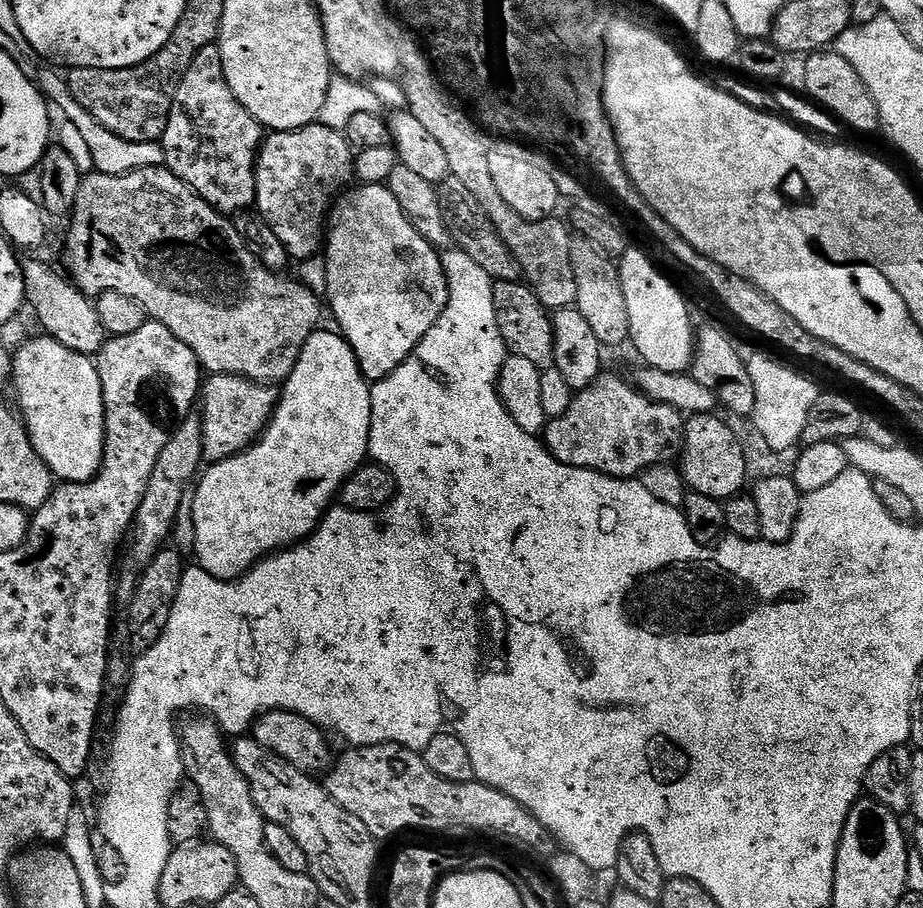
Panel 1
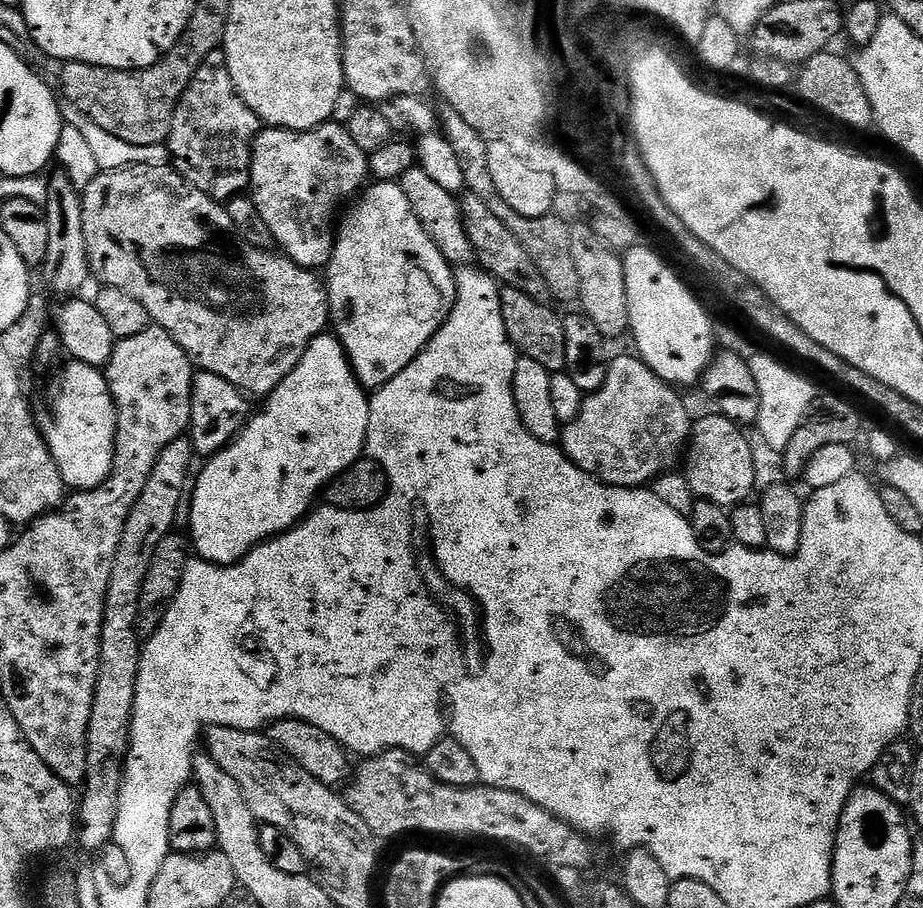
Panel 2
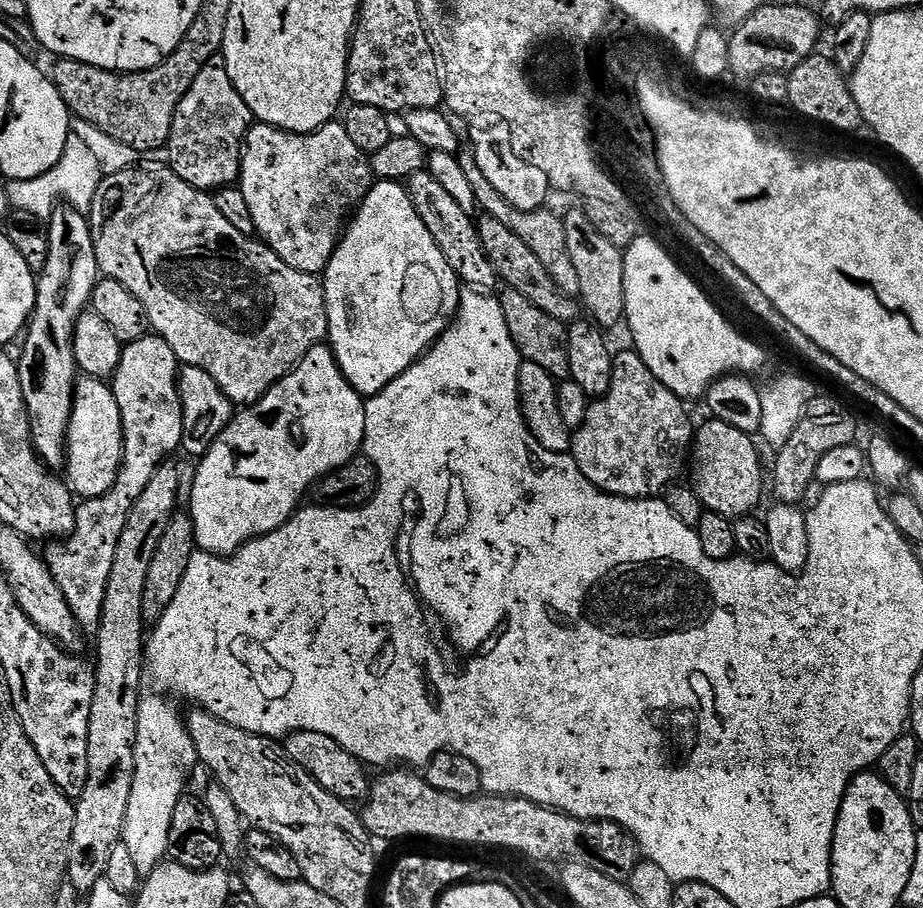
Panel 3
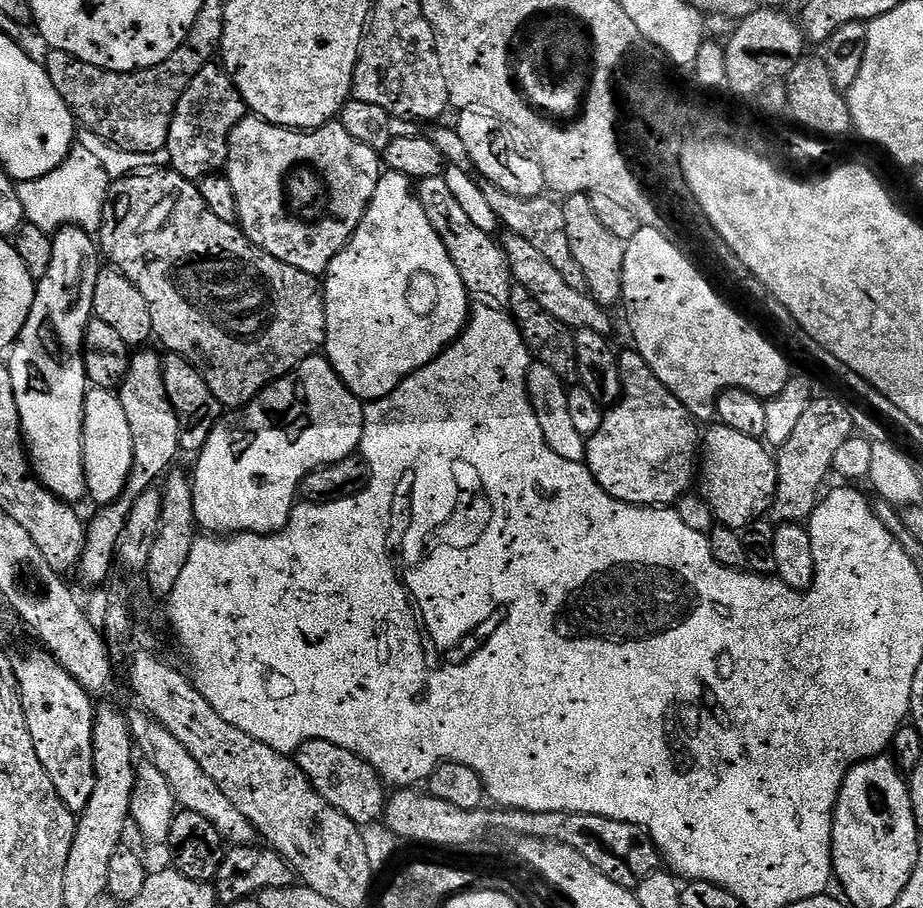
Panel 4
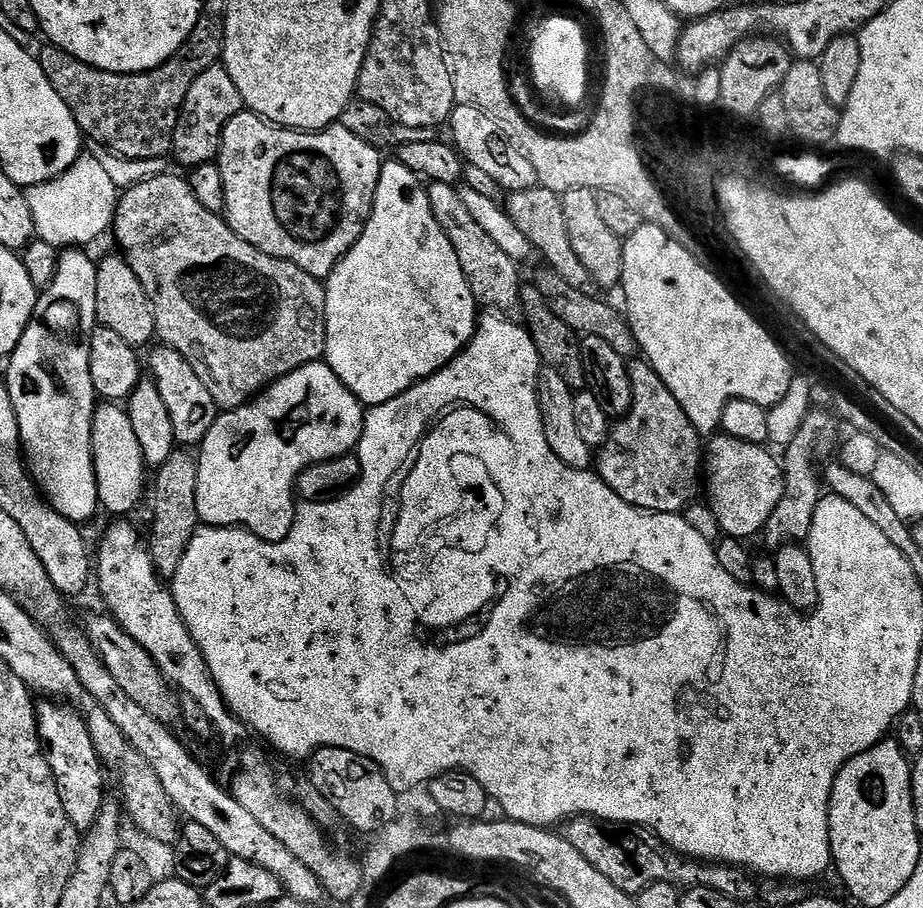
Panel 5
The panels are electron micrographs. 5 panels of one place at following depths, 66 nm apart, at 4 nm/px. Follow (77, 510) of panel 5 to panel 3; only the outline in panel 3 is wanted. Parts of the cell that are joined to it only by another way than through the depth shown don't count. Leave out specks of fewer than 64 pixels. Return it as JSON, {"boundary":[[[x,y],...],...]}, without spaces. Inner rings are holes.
{"boundary":[[[57,206],[46,221],[50,254],[46,270],[38,273],[36,309],[26,325],[24,349],[18,355],[22,394],[32,424],[32,445],[49,470],[65,467],[72,401],[76,398],[78,369],[74,356],[74,330],[78,318],[92,303],[94,286],[101,279],[89,217],[69,206]]]}

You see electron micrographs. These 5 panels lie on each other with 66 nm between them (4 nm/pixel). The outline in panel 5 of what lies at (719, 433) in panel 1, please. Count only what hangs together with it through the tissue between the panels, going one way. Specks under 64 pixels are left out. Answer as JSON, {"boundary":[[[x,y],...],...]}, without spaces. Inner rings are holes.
{"boundary":[[[718,434],[711,437],[708,443],[704,452],[704,494],[707,494],[707,504],[717,515],[721,533],[741,540],[748,540],[754,534],[759,535],[785,493],[781,461],[777,457],[775,459],[763,445],[743,442],[733,436]]]}

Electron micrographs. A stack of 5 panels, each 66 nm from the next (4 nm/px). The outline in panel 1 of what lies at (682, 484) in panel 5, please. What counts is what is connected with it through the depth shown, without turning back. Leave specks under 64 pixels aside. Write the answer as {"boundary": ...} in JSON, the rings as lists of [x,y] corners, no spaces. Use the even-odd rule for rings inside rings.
{"boundary":[[[601,371],[600,377],[591,386],[581,388],[573,395],[570,410],[566,410],[562,418],[548,421],[542,433],[542,443],[548,453],[566,466],[594,470],[619,480],[639,477],[640,473],[655,464],[673,463],[684,447],[685,413],[674,406],[651,400],[631,379],[623,380],[618,373],[608,371]]]}

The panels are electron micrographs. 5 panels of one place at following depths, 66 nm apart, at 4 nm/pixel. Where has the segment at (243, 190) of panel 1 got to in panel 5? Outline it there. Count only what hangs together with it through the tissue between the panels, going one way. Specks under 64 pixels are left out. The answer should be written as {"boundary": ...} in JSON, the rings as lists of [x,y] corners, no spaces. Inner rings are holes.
{"boundary":[[[223,63],[210,66],[210,70],[202,70],[202,74],[194,78],[194,86],[190,86],[190,94],[186,94],[178,126],[174,130],[171,155],[176,156],[177,162],[185,164],[185,169],[188,170],[197,168],[199,164],[213,163],[220,155],[226,122],[243,111],[245,107],[242,94],[238,94],[238,86],[234,86],[234,78],[230,78]]]}

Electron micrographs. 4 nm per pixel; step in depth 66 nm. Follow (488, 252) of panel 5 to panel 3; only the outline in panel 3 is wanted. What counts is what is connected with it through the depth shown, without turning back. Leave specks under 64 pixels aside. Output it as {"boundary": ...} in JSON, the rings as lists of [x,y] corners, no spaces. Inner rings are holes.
{"boundary":[[[426,170],[411,176],[406,181],[406,187],[410,202],[414,202],[414,210],[418,210],[418,218],[426,222],[426,230],[430,230],[442,254],[446,254],[446,262],[450,262],[450,270],[454,270],[461,285],[477,290],[492,290],[498,284],[498,275],[482,246],[480,229],[473,213],[462,210],[462,206],[458,206],[454,197],[439,184],[438,178]]]}

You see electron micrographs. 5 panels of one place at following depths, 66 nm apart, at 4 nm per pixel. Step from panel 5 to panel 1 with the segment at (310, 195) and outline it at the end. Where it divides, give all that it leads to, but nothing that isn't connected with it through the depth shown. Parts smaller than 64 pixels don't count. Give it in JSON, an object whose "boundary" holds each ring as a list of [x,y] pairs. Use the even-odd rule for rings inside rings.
{"boundary":[[[322,123],[308,124],[293,132],[272,132],[265,139],[256,162],[256,202],[259,215],[270,222],[293,261],[311,260],[326,240],[326,225],[338,197],[353,183],[356,174],[354,149],[347,135]]]}

